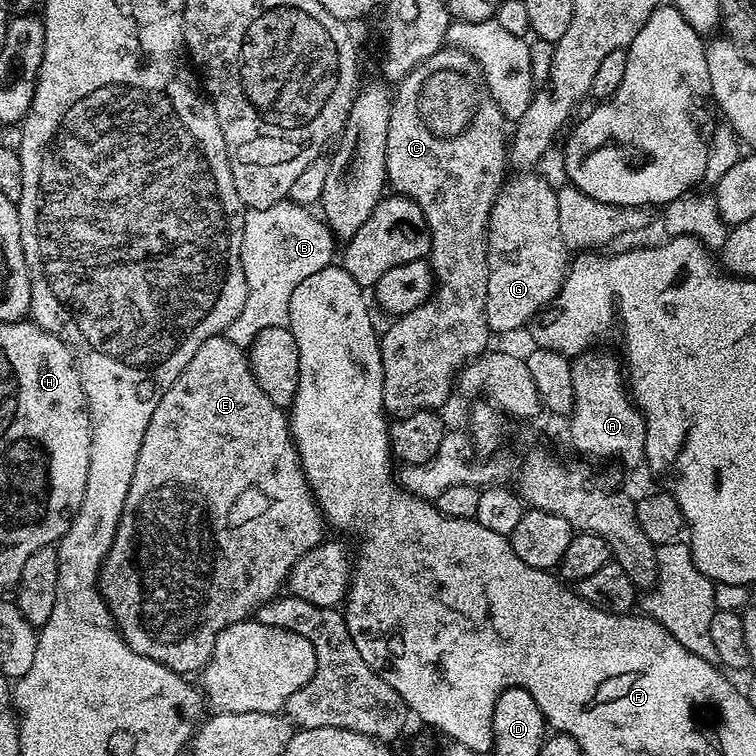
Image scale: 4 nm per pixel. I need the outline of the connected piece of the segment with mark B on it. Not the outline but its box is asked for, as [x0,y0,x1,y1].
[222,198,338,350]

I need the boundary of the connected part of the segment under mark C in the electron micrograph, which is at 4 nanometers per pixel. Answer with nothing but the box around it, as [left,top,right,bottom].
[380,46,510,418]

